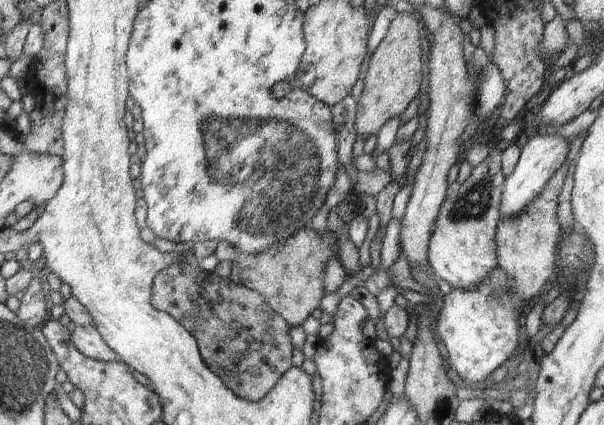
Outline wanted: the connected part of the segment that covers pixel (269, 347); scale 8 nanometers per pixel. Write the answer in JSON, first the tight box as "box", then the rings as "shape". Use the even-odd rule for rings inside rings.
{"box":[151,261,293,402],"shape":[[[176,261],[160,271],[153,282],[151,305],[171,316],[195,338],[206,366],[231,390],[235,396],[256,402],[266,396],[281,376],[292,368],[293,346],[287,322],[267,306],[257,292],[223,279],[215,273],[193,268],[185,261]]]}

